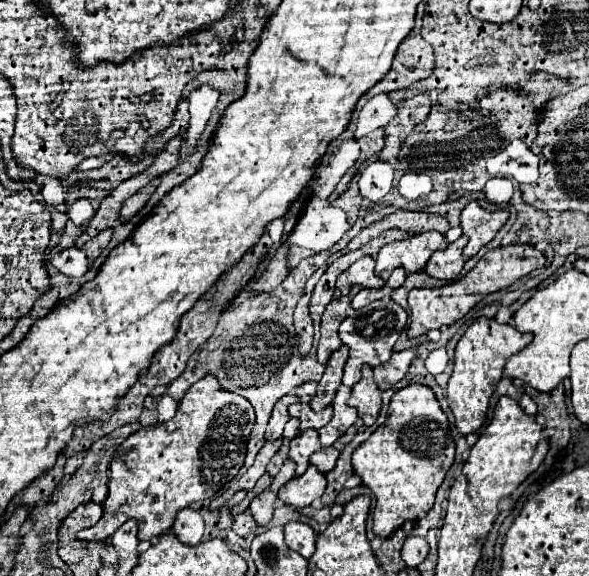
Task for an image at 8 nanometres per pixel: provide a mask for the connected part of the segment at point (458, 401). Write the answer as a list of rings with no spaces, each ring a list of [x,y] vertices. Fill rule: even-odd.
[[[478,318],[460,338],[456,346],[454,372],[446,388],[448,394],[446,400],[456,418],[456,428],[462,436],[478,432],[480,426],[486,422],[490,396],[502,378],[506,360],[516,352],[520,352],[530,342],[532,342],[532,334],[522,334],[510,324],[498,324],[494,318]]]

